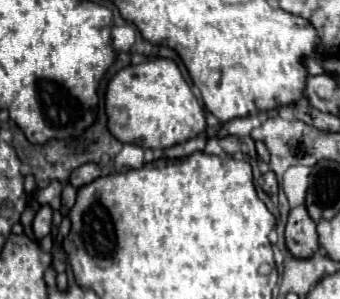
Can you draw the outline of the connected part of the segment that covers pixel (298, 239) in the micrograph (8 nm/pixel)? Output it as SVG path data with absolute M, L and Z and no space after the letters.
M304 206L290 210L288 224L286 224L286 248L294 258L312 258L318 244L318 234L312 218L306 214Z

